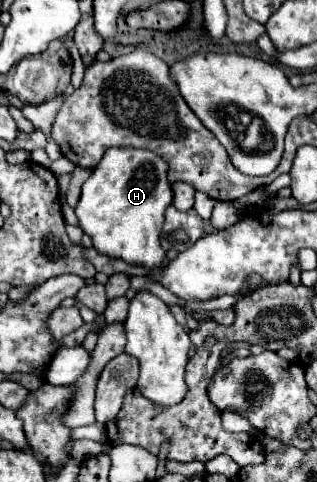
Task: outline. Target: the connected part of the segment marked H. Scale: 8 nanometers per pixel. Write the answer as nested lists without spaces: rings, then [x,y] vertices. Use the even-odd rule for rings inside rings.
[[[109,147],[99,161],[99,165],[93,169],[91,177],[83,183],[83,193],[77,203],[77,217],[81,223],[81,229],[91,235],[93,245],[99,253],[105,253],[109,257],[119,257],[131,265],[141,265],[151,269],[149,277],[157,279],[163,271],[161,261],[165,257],[165,251],[159,245],[159,233],[163,225],[163,213],[173,203],[173,189],[167,179],[167,163],[165,159],[159,159],[157,153],[151,153],[147,149],[133,149],[133,147]]]

